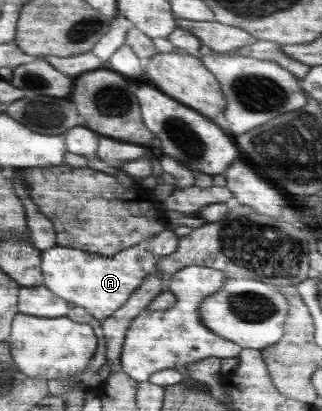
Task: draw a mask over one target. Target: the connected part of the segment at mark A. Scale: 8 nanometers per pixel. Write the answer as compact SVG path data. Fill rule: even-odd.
M166 228L154 238L141 241L110 257L58 245L39 252L37 257L40 262L40 274L45 280L44 285L50 291L68 303L86 309L94 316L94 321L104 321L126 303L147 275L153 273L158 260L176 251L178 244L179 237L174 231Z

